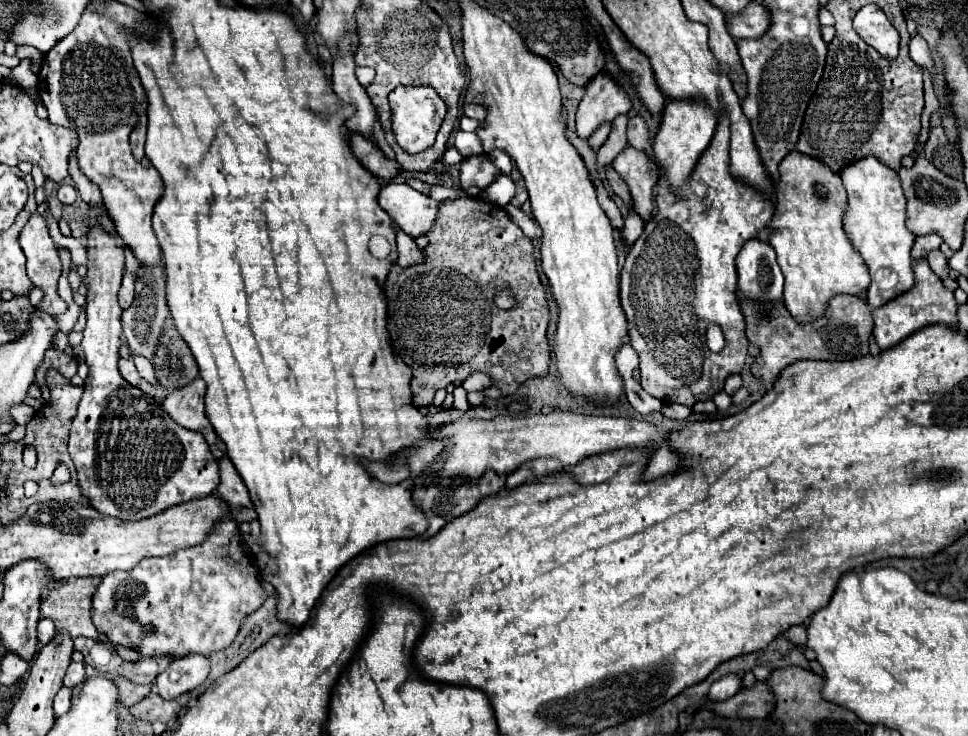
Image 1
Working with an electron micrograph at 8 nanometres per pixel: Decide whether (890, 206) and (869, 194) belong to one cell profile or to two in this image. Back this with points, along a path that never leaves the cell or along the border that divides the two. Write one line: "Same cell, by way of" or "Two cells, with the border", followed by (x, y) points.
Same cell, by way of (878, 208)

